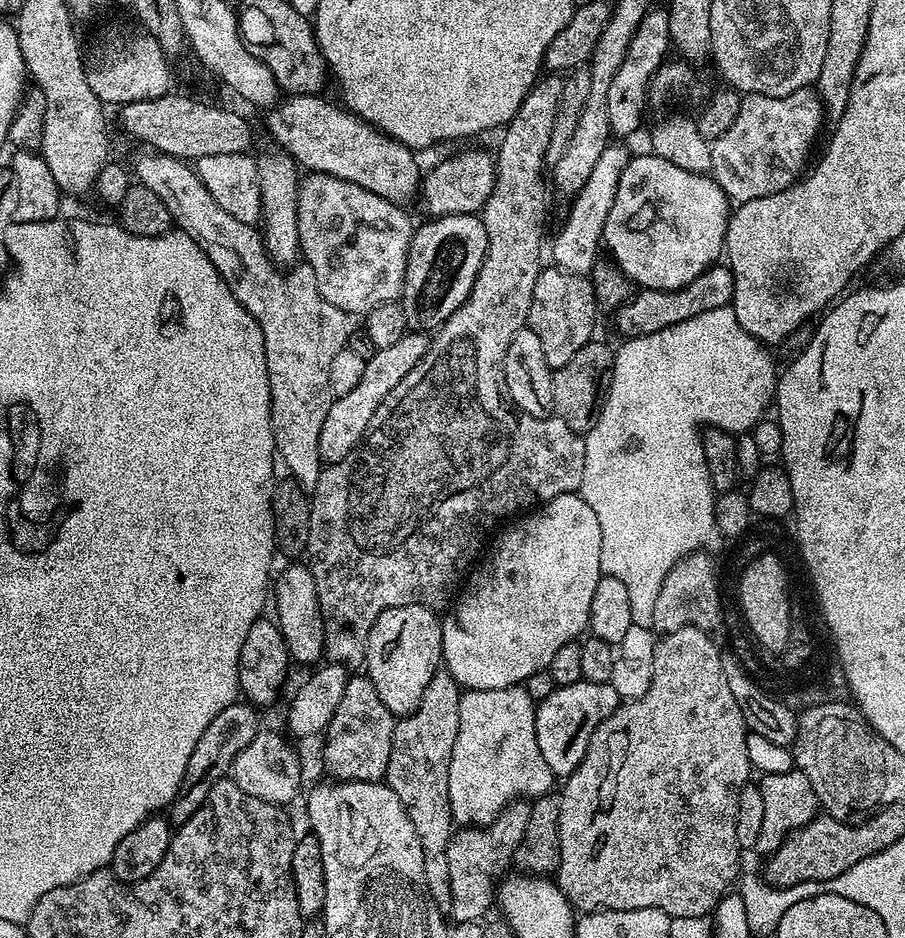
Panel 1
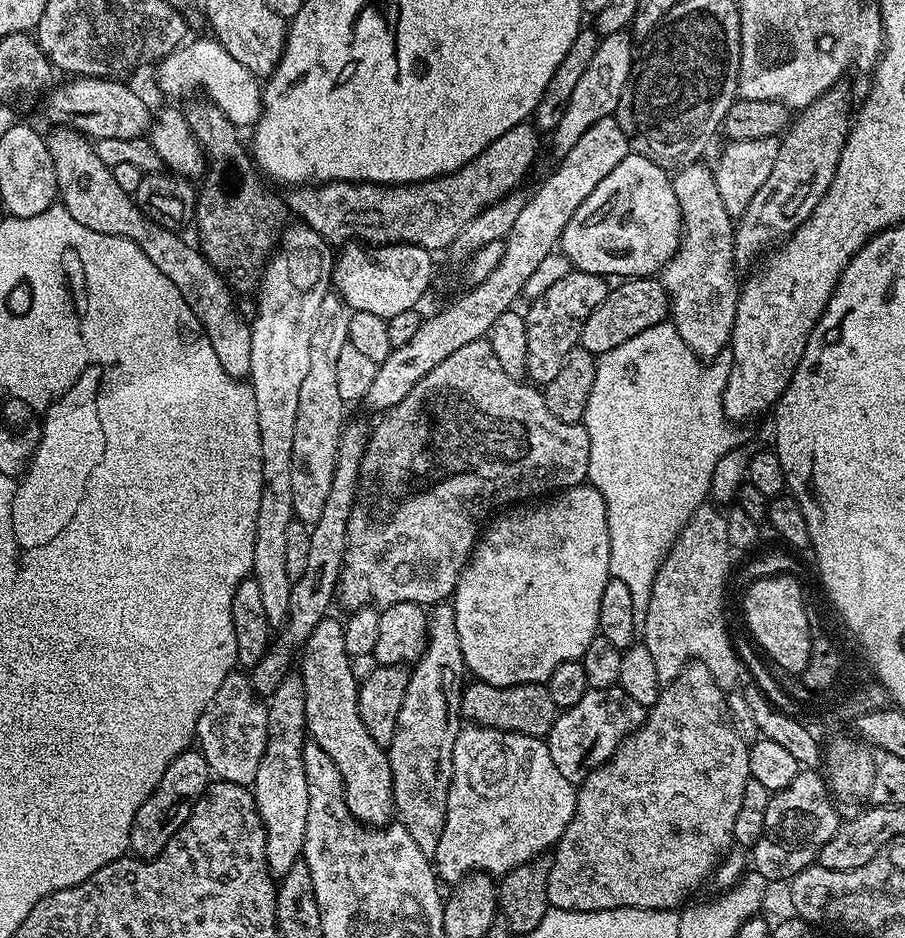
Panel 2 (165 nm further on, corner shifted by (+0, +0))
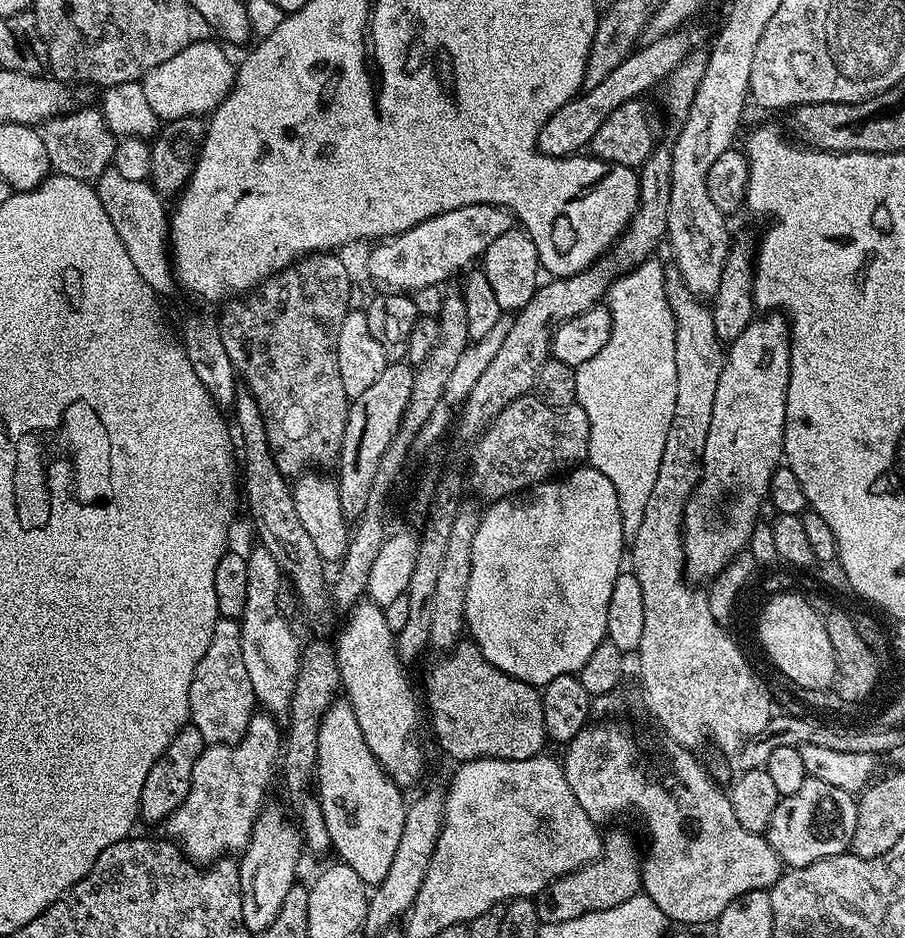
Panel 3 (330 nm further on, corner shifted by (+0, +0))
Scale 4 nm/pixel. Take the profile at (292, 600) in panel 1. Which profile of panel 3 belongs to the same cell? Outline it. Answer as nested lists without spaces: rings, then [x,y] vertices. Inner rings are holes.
[[[346,698],[333,699],[318,726],[318,762],[314,792],[320,802],[322,818],[326,822],[331,851],[340,855],[337,856],[339,863],[355,870],[364,884],[380,884],[390,870],[394,853],[398,851],[398,842],[402,842],[402,826],[406,826],[408,813],[405,793],[386,774],[386,770],[374,756],[374,750],[370,750],[370,746],[366,744],[366,738],[362,736],[362,726],[358,726],[358,718],[354,718],[354,710]]]

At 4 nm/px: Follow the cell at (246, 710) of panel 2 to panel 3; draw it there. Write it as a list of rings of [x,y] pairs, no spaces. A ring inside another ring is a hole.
[[[221,618],[214,626],[210,646],[206,646],[206,654],[202,654],[202,662],[198,662],[190,682],[190,723],[198,730],[198,734],[202,734],[205,745],[237,744],[246,734],[257,712],[254,686],[250,686],[246,662],[242,662],[239,623]]]

